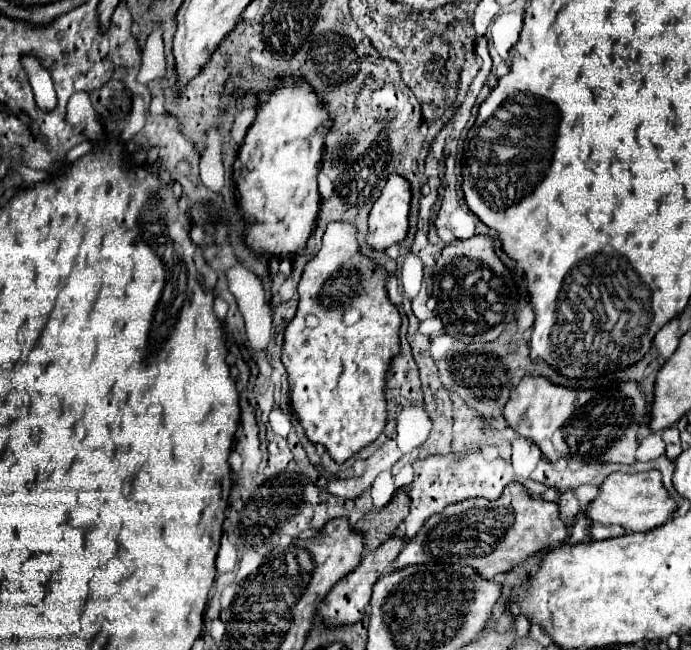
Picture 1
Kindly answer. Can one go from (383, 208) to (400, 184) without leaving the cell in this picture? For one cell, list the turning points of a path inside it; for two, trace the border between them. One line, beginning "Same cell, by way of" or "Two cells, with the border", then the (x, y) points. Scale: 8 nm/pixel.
Same cell, by way of (385, 200)

